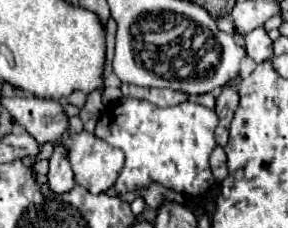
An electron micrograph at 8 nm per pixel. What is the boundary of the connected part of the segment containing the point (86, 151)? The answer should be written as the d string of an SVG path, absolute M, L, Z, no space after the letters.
M89 131L69 135L65 139L69 161L73 165L75 181L91 193L105 193L111 189L123 169L123 151L99 141Z

